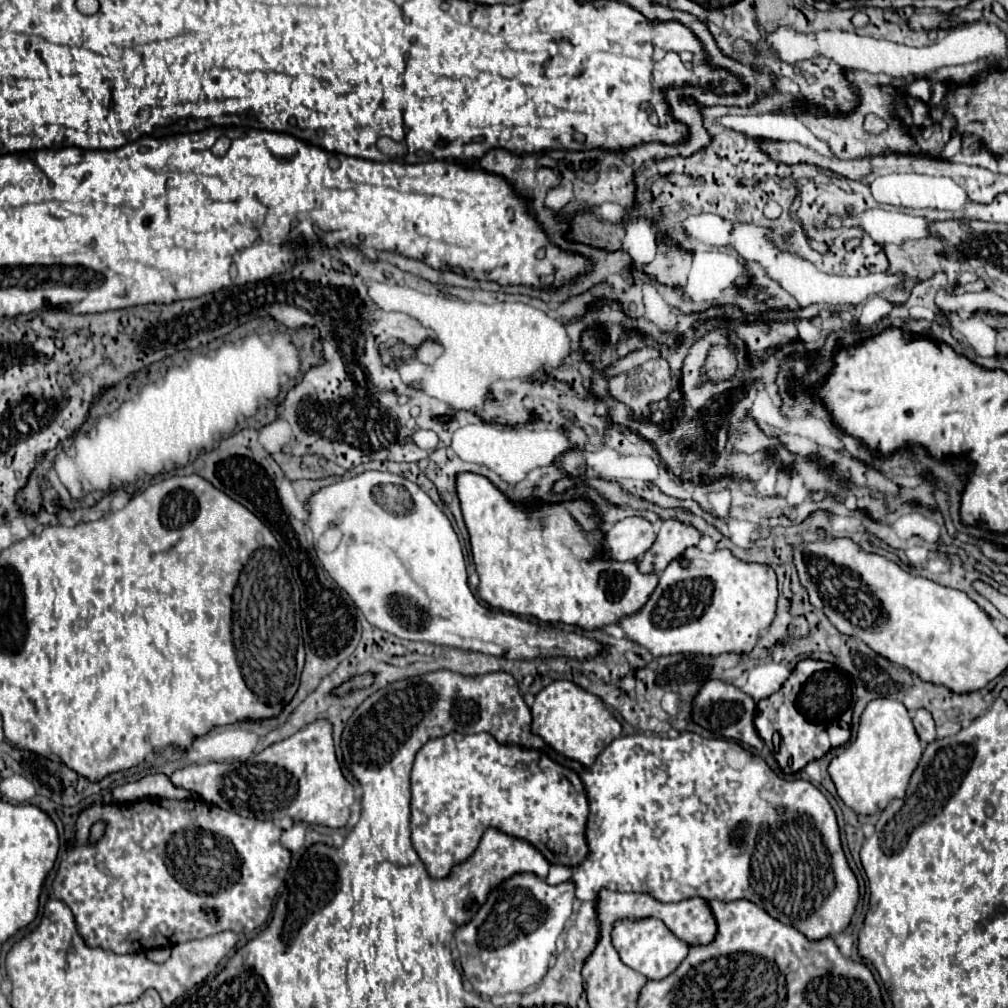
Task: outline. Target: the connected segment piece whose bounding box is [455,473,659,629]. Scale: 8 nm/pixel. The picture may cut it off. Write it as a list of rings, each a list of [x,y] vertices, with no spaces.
[[[477,473],[457,475],[455,491],[471,537],[473,563],[479,575],[479,597],[491,607],[517,615],[531,615],[545,623],[569,623],[583,629],[597,629],[607,623],[617,623],[625,615],[637,613],[657,587],[659,577],[653,573],[641,573],[637,561],[621,563],[603,557],[603,521],[587,497],[527,507],[511,501],[487,477]]]

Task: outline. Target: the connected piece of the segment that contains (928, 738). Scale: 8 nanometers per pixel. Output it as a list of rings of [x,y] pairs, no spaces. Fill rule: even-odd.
[[[919,709],[919,711],[915,713],[915,717],[913,717],[913,725],[915,725],[917,735],[919,735],[921,741],[925,741],[925,743],[935,741],[935,737],[937,737],[937,735],[935,735],[935,721],[933,721],[933,717],[929,715],[929,711]]]

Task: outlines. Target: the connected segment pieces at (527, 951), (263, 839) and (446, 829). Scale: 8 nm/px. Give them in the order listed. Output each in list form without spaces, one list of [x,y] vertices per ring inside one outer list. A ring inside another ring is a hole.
[[[513,875],[513,879],[505,879],[505,883],[499,883],[489,893],[489,899],[479,907],[475,917],[469,923],[459,925],[455,931],[463,975],[471,981],[473,989],[483,997],[493,997],[505,993],[523,993],[529,985],[537,985],[547,973],[549,959],[555,953],[557,937],[561,935],[569,917],[573,897],[573,881],[549,885],[543,877],[537,879],[537,875]]]
[[[139,799],[135,803],[91,805],[91,807],[83,809],[77,817],[73,845],[67,849],[67,855],[59,865],[57,877],[53,881],[53,895],[73,911],[77,933],[81,935],[81,939],[85,941],[87,947],[101,947],[101,949],[113,951],[113,953],[141,953],[141,951],[147,953],[149,949],[173,947],[177,943],[191,941],[191,939],[203,939],[203,937],[209,937],[209,935],[215,935],[221,931],[233,931],[237,935],[249,933],[267,921],[273,901],[279,893],[279,887],[285,881],[285,873],[287,873],[289,865],[291,865],[291,851],[281,847],[279,837],[281,837],[281,829],[273,821],[245,819],[245,817],[239,817],[235,813],[223,811],[211,803],[197,801],[197,799]],[[97,821],[105,823],[105,831],[99,841],[91,841],[89,831],[93,827],[93,823],[97,823]]]
[[[449,733],[445,737],[427,741],[415,757],[415,765],[411,771],[411,795],[413,847],[425,863],[429,875],[437,879],[447,877],[453,865],[465,861],[475,851],[487,827],[495,827],[507,835],[529,841],[551,863],[575,867],[589,853],[585,841],[589,805],[579,773],[565,765],[559,765],[543,751],[533,751],[519,745],[505,745],[495,741],[489,733]]]

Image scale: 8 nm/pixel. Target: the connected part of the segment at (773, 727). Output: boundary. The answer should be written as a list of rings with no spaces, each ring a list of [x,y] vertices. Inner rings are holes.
[[[803,659],[795,665],[791,677],[769,699],[757,703],[755,729],[775,755],[785,773],[797,773],[809,761],[823,757],[829,749],[849,741],[851,729],[843,723],[843,713],[853,709],[855,685],[845,671],[827,661]],[[777,735],[777,741],[775,741]]]

